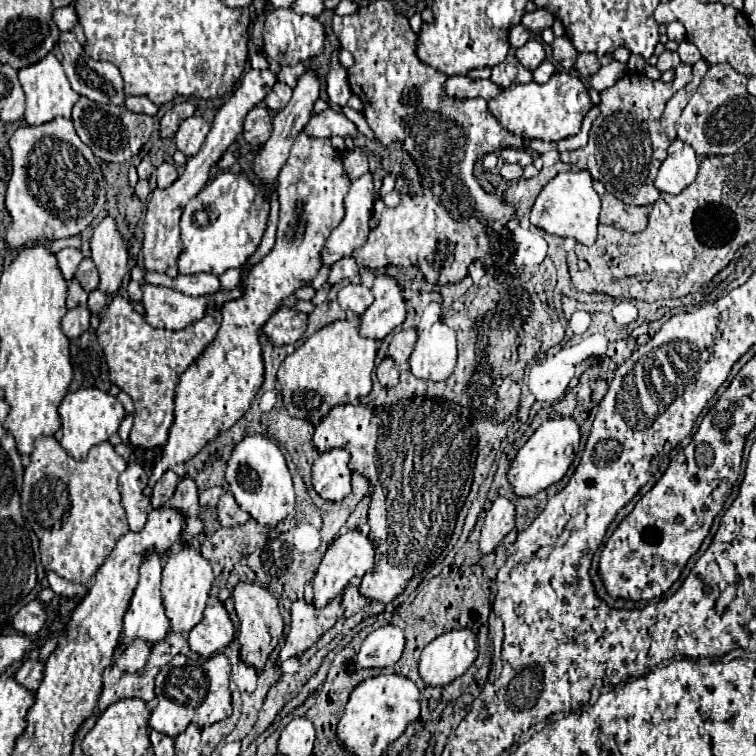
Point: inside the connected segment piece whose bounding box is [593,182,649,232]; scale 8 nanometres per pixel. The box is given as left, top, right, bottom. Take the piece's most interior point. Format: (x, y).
(614, 212)

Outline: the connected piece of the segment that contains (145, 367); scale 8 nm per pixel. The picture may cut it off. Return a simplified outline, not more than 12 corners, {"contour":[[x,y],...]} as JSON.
{"contour":[[113,297],[97,328],[109,380],[133,398],[129,442],[155,448],[175,384],[217,336],[209,306],[181,330]]}

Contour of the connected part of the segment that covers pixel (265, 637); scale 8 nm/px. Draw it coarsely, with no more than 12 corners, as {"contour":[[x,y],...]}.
{"contour":[[237,584],[241,660],[263,670],[283,634],[275,596]]}

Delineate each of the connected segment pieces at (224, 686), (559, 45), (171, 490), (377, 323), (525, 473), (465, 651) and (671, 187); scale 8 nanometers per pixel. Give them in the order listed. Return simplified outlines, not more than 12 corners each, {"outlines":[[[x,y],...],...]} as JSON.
{"outlines":[[[177,654],[149,724],[177,736],[231,716],[225,654]],[[567,36],[555,38],[551,44],[553,58],[571,70],[577,50]],[[173,470],[161,476],[151,494],[151,506],[169,504],[175,494],[177,474]],[[387,274],[373,284],[373,304],[359,334],[383,340],[405,320],[405,300]],[[575,420],[543,422],[507,472],[515,496],[559,482],[579,448]],[[451,630],[423,648],[419,674],[447,686],[477,658],[471,630]],[[673,140],[655,188],[679,194],[695,180],[695,150]]]}

